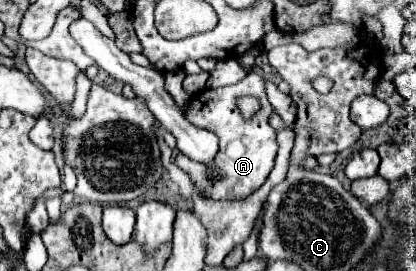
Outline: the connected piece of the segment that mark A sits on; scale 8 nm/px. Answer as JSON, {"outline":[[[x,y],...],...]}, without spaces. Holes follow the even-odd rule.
{"outline":[[[248,73],[236,85],[218,87],[218,89],[202,89],[200,93],[192,95],[188,107],[184,109],[184,117],[192,125],[216,133],[220,139],[220,149],[210,165],[190,161],[182,153],[176,155],[174,163],[190,175],[190,179],[200,195],[204,195],[208,199],[216,199],[216,201],[246,199],[260,185],[264,185],[264,181],[268,179],[268,175],[274,167],[278,145],[276,145],[276,131],[268,123],[270,113],[272,113],[272,105],[266,99],[264,77],[260,73]],[[244,95],[252,95],[260,101],[260,109],[254,113],[252,119],[244,119],[236,105],[236,101]]]}

